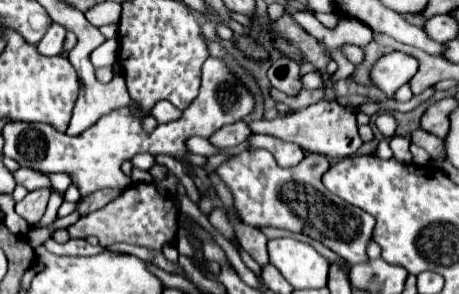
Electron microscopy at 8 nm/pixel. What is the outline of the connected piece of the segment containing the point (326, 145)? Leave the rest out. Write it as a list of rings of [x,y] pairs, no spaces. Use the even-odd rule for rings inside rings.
[[[317,101],[309,107],[303,107],[291,115],[281,115],[277,119],[259,119],[249,123],[251,133],[263,133],[277,137],[281,141],[289,141],[299,145],[305,151],[325,155],[329,159],[343,159],[349,155],[355,155],[355,151],[363,145],[359,133],[357,133],[357,121],[355,115],[337,105],[335,101]]]

